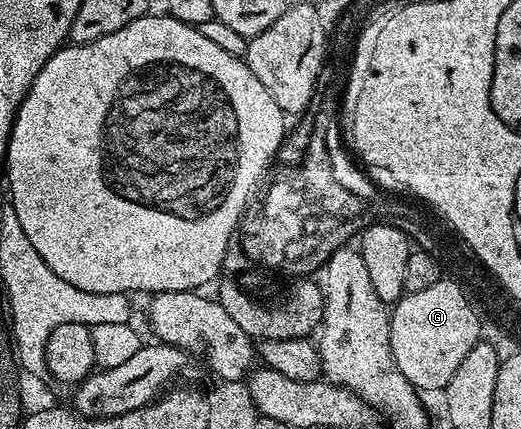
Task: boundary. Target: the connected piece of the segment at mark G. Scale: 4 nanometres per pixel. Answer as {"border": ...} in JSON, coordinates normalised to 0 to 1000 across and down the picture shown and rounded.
{"border":[[[869,650],[831,655],[814,678],[779,683],[752,713],[747,734],[750,828],[781,883],[802,911],[850,911],[866,893],[866,874],[881,865],[881,846],[896,837],[896,818],[925,793],[925,741],[898,704],[896,688]]]}

